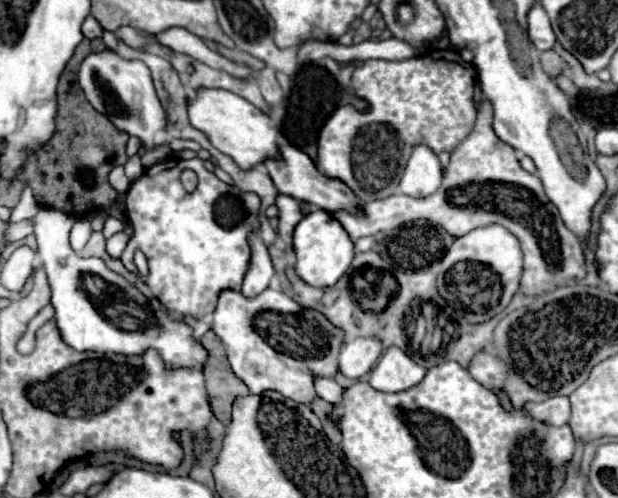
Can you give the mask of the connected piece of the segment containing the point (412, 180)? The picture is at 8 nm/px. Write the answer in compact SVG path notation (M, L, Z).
M415 146L409 164L399 182L399 192L411 198L427 198L439 190L441 166L427 146Z

